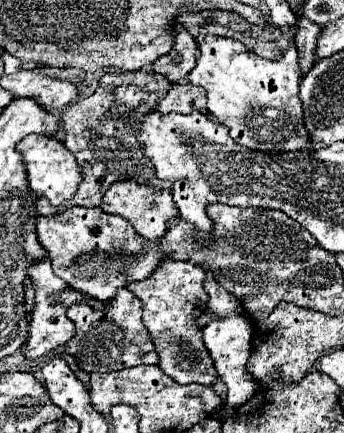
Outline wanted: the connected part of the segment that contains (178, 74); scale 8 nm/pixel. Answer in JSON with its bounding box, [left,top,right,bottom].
[153,23,197,83]

